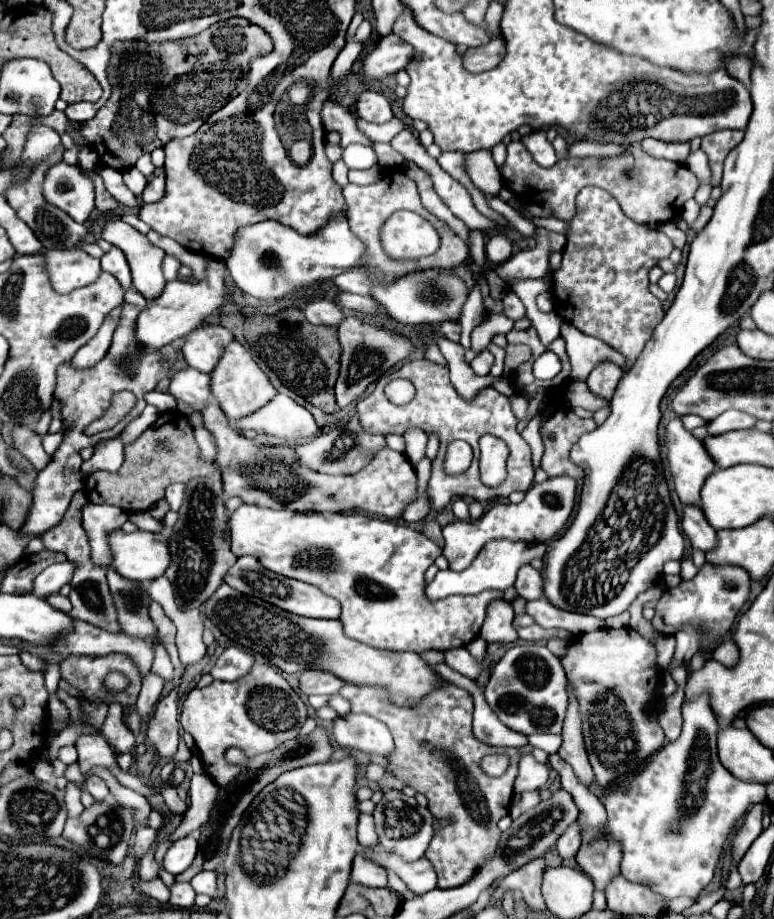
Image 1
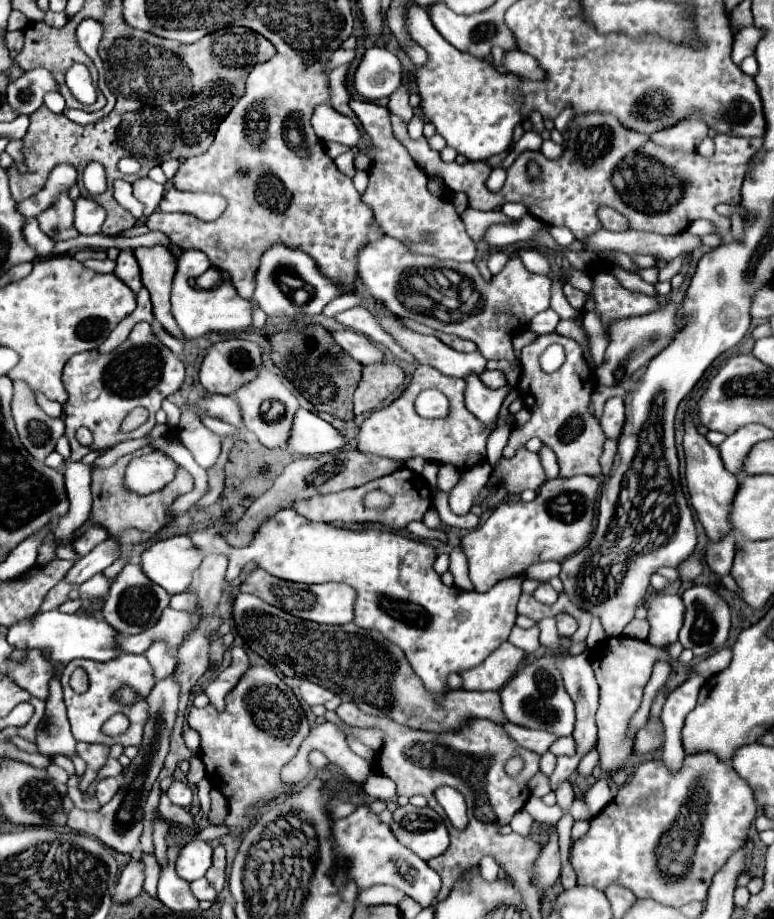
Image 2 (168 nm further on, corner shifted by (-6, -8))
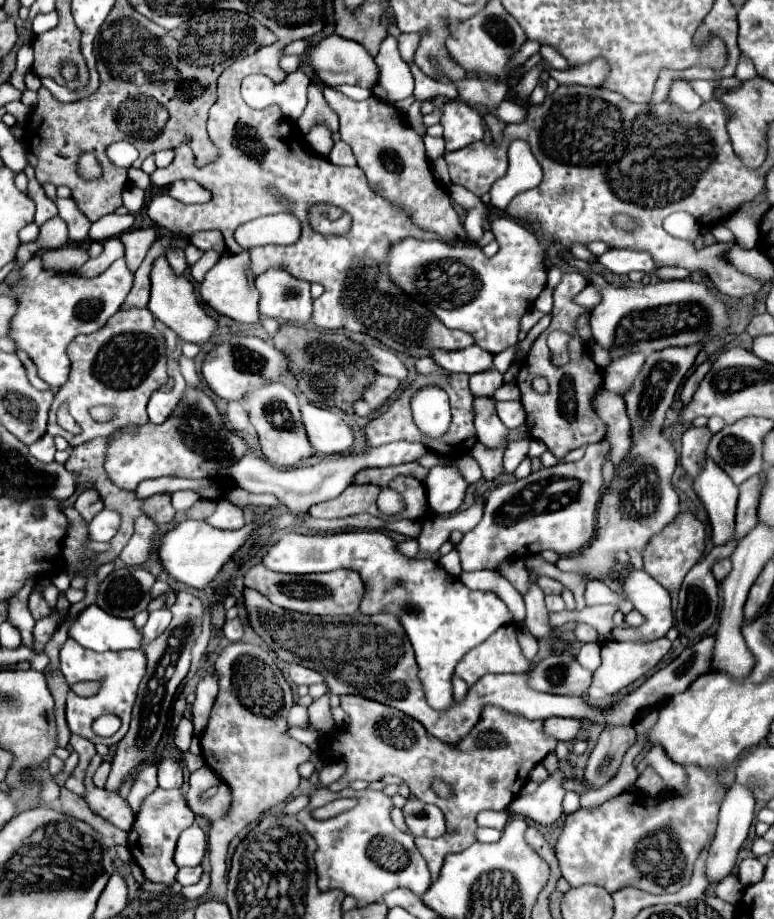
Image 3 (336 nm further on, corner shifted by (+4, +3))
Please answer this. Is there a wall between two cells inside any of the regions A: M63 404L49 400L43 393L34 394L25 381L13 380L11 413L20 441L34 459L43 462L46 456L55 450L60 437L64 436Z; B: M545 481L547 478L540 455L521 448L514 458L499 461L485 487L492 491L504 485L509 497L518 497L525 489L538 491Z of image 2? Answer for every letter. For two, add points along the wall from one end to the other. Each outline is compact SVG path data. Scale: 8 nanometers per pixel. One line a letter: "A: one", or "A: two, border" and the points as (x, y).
A: two, border (35, 395), (36, 403), (47, 414), (54, 417), (62, 416)
B: one

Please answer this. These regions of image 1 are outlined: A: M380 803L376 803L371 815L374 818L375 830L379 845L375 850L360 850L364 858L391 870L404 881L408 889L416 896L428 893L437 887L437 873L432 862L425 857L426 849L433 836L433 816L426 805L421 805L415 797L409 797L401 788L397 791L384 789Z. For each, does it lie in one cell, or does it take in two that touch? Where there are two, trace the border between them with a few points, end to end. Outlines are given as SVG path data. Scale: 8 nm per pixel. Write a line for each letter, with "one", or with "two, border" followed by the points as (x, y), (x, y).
A: two, border (379, 845), (388, 853), (397, 854), (406, 862), (411, 862), (422, 855), (424, 856)

